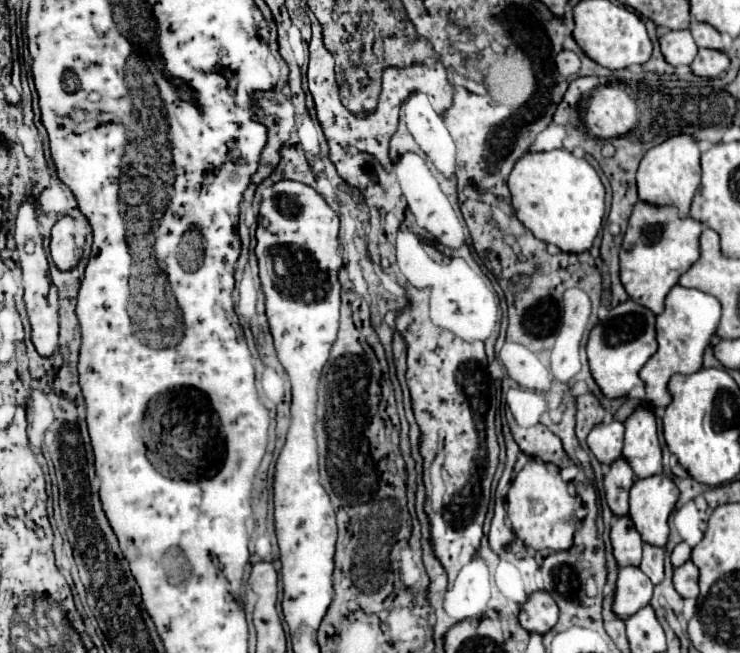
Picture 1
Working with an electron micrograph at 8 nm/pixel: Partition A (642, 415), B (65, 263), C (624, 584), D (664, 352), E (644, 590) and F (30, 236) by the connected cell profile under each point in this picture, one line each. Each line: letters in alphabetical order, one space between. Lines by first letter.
A
B
C E
D
F

